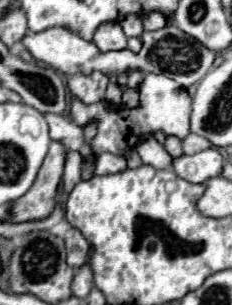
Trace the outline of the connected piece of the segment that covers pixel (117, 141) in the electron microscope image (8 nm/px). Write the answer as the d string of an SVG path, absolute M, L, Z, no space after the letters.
M147 74L145 82L139 86L141 106L139 108L125 108L125 106L111 106L107 102L97 104L83 104L79 98L71 102L71 120L79 126L85 126L89 120L97 120L97 136L91 140L91 146L97 154L113 152L121 154L127 148L133 148L143 134L161 130L165 136L173 134L177 138L185 138L189 134L189 114L191 114L191 98L185 90L177 90L175 82L163 74Z

